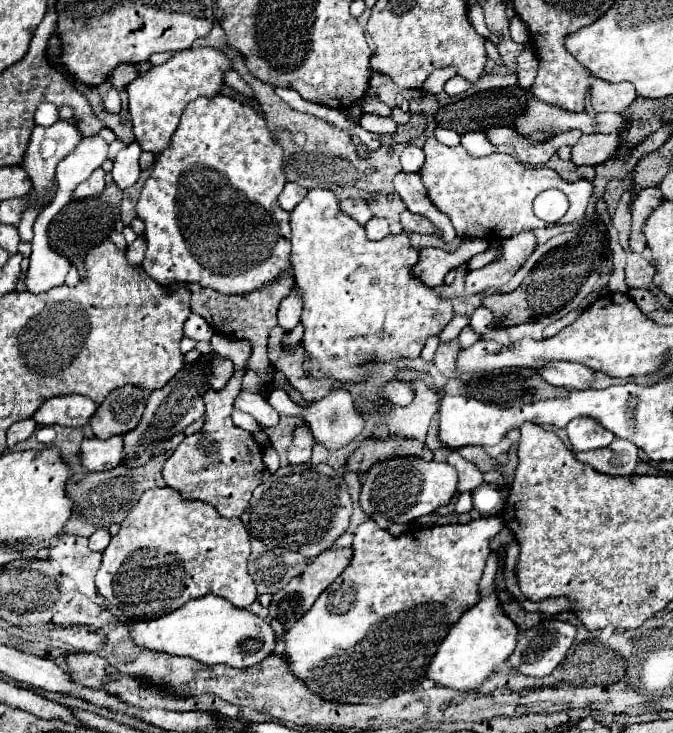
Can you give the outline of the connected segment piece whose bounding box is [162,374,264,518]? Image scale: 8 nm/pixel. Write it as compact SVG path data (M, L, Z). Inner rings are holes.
M234 374L224 390L208 390L202 398L206 404L206 418L200 432L186 436L180 446L168 456L162 468L166 486L182 492L186 498L202 500L214 506L224 518L242 516L246 510L252 490L262 482L264 460L262 446L252 438L250 432L232 424L232 404L240 392L242 378Z

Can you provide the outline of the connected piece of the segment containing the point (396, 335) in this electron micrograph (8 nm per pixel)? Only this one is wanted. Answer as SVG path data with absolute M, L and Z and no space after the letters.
M312 188L308 190L306 198L294 208L292 212L292 218L290 218L290 226L292 226L292 266L294 266L294 280L296 280L296 286L302 290L304 294L304 310L302 310L302 318L300 322L304 324L304 348L306 348L306 360L304 360L304 368L306 372L312 376L312 378L320 378L320 376L332 376L336 380L346 380L346 382L352 382L352 380L360 380L364 376L364 368L360 368L362 364L370 362L370 360L378 360L378 362L384 362L384 360L392 360L392 358L400 358L400 356L406 356L406 358L416 358L420 356L422 348L424 348L424 342L428 336L436 336L442 332L442 328L452 320L452 302L450 300L444 300L440 298L438 294L432 292L432 288L424 286L420 280L416 280L410 270L412 266L416 264L416 258L418 258L418 250L410 246L408 242L408 234L402 232L402 234L396 234L396 236L386 236L378 242L372 242L366 238L364 234L364 228L360 224L356 224L356 220L348 218L340 208L338 208L338 200L336 196L332 194L332 190L326 190L326 188Z

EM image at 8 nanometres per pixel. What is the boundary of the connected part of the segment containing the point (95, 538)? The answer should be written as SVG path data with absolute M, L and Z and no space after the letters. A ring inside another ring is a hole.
M108 528L96 530L96 532L88 538L88 542L90 542L90 548L92 548L94 552L104 552L104 548L106 548L108 542L110 542L110 532L108 532Z

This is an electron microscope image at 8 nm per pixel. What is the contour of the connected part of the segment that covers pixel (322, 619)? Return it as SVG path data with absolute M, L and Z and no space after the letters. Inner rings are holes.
M482 516L470 524L416 528L396 538L367 519L354 534L352 562L348 568L284 636L284 656L292 662L292 672L318 696L346 704L376 704L378 698L382 700L396 692L416 688L426 678L428 662L432 662L444 634L466 612L466 604L470 608L480 600L478 582L490 554L490 538L502 526L496 516Z

